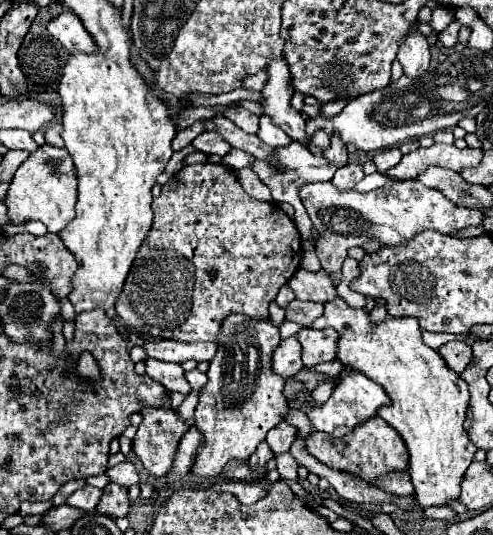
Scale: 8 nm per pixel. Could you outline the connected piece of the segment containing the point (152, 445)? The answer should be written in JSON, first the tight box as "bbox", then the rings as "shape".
{"bbox":[133,399,187,477],"shape":[[[169,399],[163,409],[143,409],[143,423],[137,429],[133,451],[151,475],[165,477],[169,473],[177,443],[187,429],[177,411],[169,409]]]}

